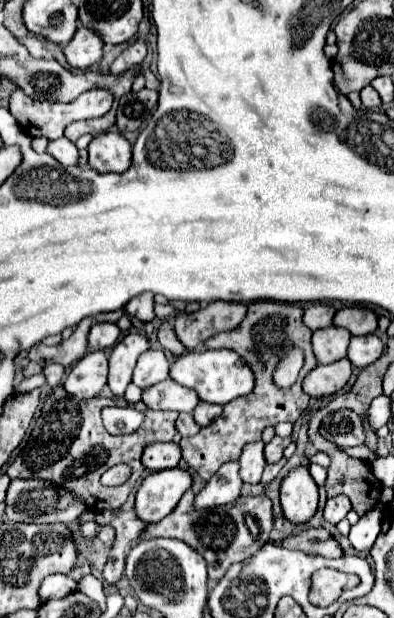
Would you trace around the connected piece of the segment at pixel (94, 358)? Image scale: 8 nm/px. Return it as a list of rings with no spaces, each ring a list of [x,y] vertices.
[[[87,352],[67,374],[63,388],[77,398],[95,398],[107,384],[107,356],[105,352]]]

